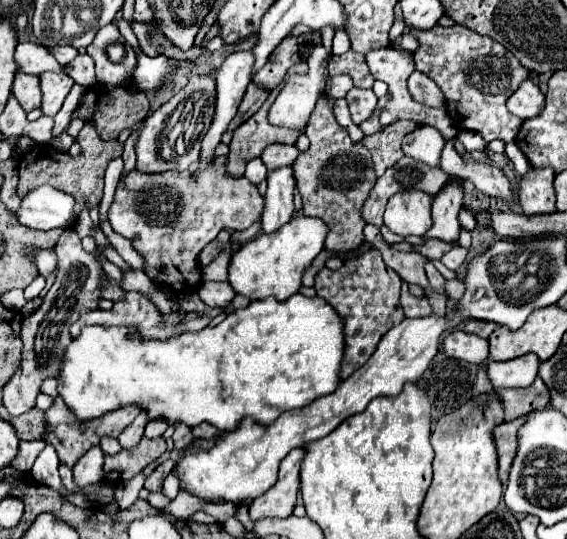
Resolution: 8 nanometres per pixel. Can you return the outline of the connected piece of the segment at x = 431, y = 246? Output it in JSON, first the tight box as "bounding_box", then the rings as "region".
{"bounding_box":[415,239,457,259],"region":[[[429,239],[425,245],[417,245],[415,249],[421,253],[421,255],[425,255],[427,259],[441,259],[447,251],[451,251],[453,247],[455,247],[457,243],[445,243],[445,241],[441,241],[441,239]]]}

